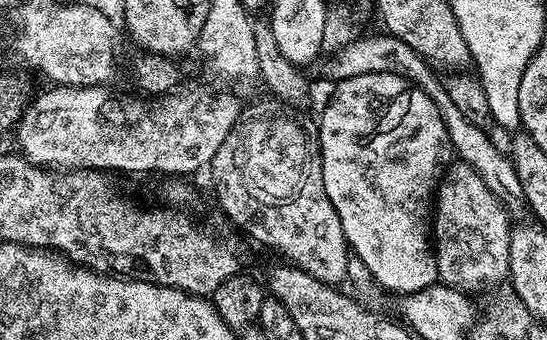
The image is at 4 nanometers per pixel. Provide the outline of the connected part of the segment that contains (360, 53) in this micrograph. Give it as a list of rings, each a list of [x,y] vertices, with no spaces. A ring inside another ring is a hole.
[[[388,33],[380,34],[362,34],[347,45],[343,45],[343,49],[322,58],[320,60],[320,63],[322,62],[322,77],[333,79],[332,81],[340,81],[359,77],[363,73],[391,73],[395,77],[403,77],[419,89],[423,89],[423,93],[427,93],[427,97],[431,97],[431,101],[435,101],[435,109],[439,109],[439,117],[443,117],[445,137],[451,151],[457,154],[454,156],[460,162],[471,165],[471,169],[475,169],[475,173],[479,173],[479,177],[483,177],[487,189],[491,189],[494,197],[510,212],[516,213],[525,203],[525,194],[523,193],[523,185],[519,185],[519,173],[515,173],[512,158],[506,152],[504,155],[489,140],[490,132],[486,128],[471,125],[471,121],[467,121],[467,117],[463,117],[463,112],[452,103],[451,93],[447,93],[442,78],[439,75],[437,77],[438,72],[434,70],[428,60],[424,59],[410,45],[407,45],[406,41],[401,41],[399,37]]]

